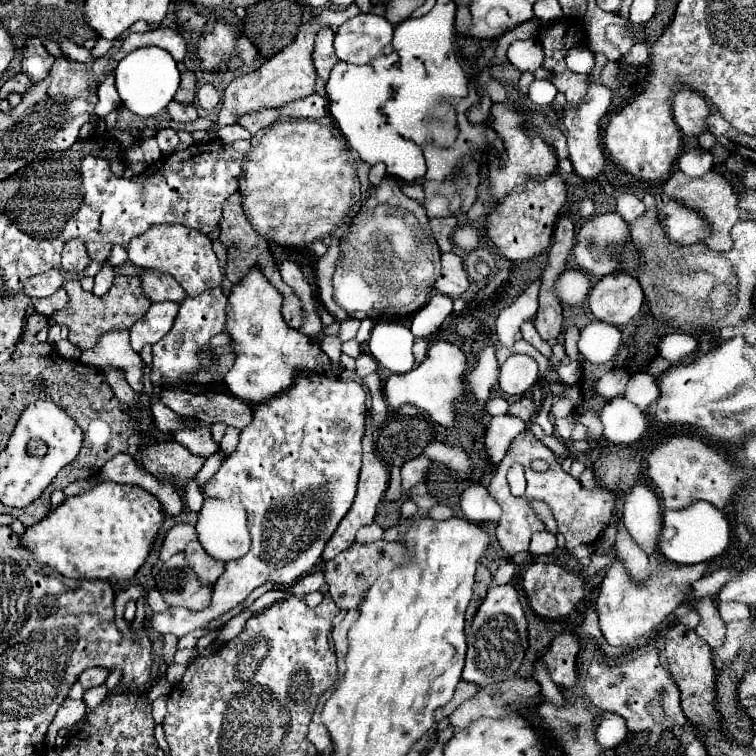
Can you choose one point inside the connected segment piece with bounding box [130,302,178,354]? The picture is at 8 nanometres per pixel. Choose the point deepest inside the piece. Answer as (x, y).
(160, 317)

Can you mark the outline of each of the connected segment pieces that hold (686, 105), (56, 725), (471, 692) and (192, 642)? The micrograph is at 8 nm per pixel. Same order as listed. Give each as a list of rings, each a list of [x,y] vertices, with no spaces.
[[[680,90],[672,98],[672,112],[684,136],[700,136],[706,132],[710,108],[700,94],[692,90]]]
[[[66,698],[60,704],[60,710],[56,712],[54,722],[50,724],[46,738],[54,740],[60,728],[74,728],[84,718],[84,714],[86,714],[86,706],[84,706],[82,700],[70,700],[70,698]]]
[[[460,680],[458,682],[458,686],[456,686],[456,692],[454,692],[454,698],[450,700],[450,704],[446,706],[446,708],[440,708],[438,710],[438,720],[442,720],[442,718],[448,718],[464,700],[468,700],[468,698],[472,698],[472,696],[476,696],[476,692],[478,692],[478,686],[474,686],[474,684],[470,684],[470,682],[464,682],[464,680]]]
[[[194,630],[194,632],[186,634],[186,636],[182,636],[182,638],[178,640],[178,648],[194,648],[194,646],[196,646],[196,638],[204,636],[206,632],[208,632],[208,630]]]

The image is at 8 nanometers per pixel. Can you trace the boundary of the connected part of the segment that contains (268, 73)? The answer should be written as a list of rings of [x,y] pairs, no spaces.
[[[356,4],[344,8],[344,10],[332,10],[326,8],[320,14],[316,14],[316,18],[310,24],[302,24],[298,28],[298,36],[296,40],[286,46],[284,50],[280,50],[274,58],[266,60],[266,64],[260,66],[260,70],[236,76],[224,94],[224,102],[216,120],[216,126],[226,126],[226,124],[234,124],[238,122],[240,116],[256,112],[260,108],[282,108],[292,100],[304,98],[314,94],[314,82],[316,82],[316,70],[314,70],[314,62],[312,62],[312,50],[314,50],[314,36],[324,28],[324,26],[334,26],[334,24],[344,24],[348,18],[360,14],[360,9],[356,8]]]

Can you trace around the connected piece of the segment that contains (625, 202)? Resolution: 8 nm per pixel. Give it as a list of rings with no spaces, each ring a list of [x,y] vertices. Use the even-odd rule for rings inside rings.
[[[624,192],[624,194],[618,196],[616,212],[622,216],[622,220],[624,220],[626,224],[632,224],[632,222],[636,222],[638,218],[644,216],[646,208],[644,208],[644,204],[642,204],[642,200],[640,200],[638,196]]]

